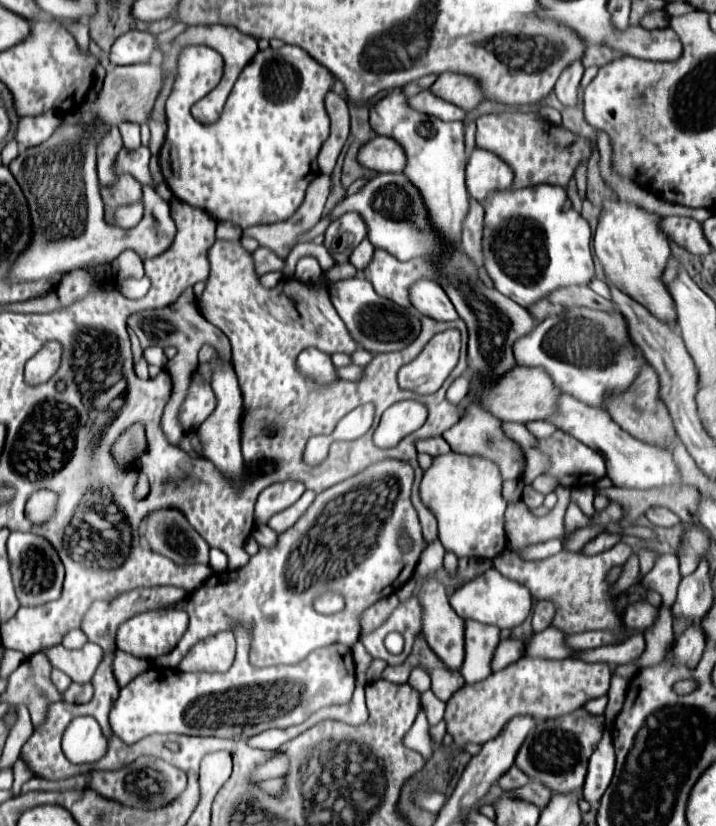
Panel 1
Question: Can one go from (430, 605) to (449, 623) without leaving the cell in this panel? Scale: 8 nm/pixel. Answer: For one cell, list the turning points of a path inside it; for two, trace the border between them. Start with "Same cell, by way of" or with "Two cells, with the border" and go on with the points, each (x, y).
Same cell, by way of (441, 612)

